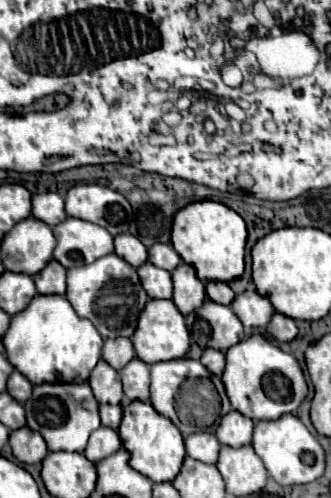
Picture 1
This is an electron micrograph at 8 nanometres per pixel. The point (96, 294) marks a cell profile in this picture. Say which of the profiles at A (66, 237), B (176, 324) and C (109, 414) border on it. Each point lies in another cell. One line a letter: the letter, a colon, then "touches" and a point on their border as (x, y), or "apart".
A: touches (101, 256)
B: touches (138, 318)
C: apart

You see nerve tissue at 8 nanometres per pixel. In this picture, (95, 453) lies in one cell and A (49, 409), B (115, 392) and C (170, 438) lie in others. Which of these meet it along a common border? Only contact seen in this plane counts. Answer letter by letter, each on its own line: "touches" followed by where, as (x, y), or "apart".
A: touches (89, 437)
B: apart
C: touches (119, 437)

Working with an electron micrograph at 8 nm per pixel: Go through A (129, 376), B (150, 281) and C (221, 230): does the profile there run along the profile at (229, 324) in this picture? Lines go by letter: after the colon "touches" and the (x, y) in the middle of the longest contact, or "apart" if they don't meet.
A: apart
B: apart
C: apart

